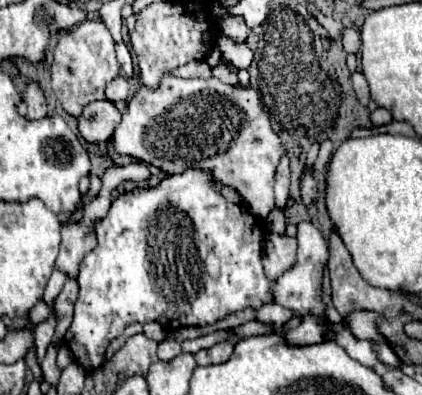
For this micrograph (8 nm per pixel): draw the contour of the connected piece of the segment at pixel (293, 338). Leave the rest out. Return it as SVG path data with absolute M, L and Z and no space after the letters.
M300 222L298 224L298 258L296 264L284 272L276 284L274 284L274 302L290 308L290 310L298 310L302 316L302 324L298 328L290 329L274 329L270 326L263 324L257 320L252 320L242 326L232 328L236 332L238 338L250 338L252 334L284 334L284 338L288 338L288 342L292 342L292 346L312 346L316 342L322 342L322 334L324 334L324 304L322 304L322 274L324 274L324 266L328 262L328 244L322 238L320 230L312 224L312 222Z

